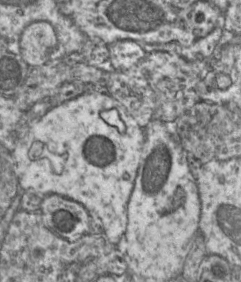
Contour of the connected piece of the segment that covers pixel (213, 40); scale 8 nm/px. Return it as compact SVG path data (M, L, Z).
M223 24L218 25L211 33L204 38L200 38L190 46L183 46L176 42L149 44L138 42L146 53L155 51L168 52L176 54L198 68L198 73L201 75L210 67L211 57L216 50L220 39L223 35Z

